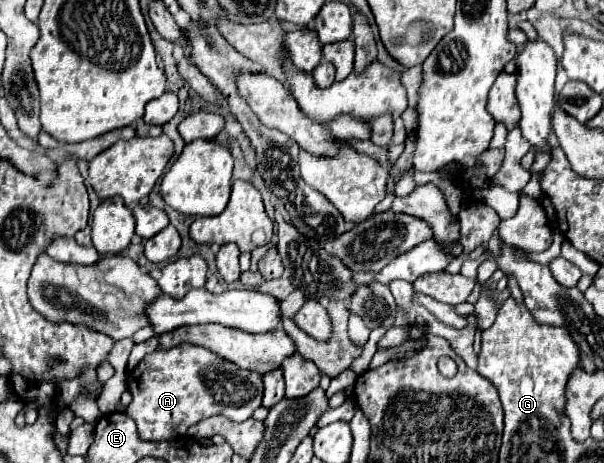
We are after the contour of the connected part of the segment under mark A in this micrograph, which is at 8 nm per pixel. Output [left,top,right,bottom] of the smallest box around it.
[127,343,263,441]

